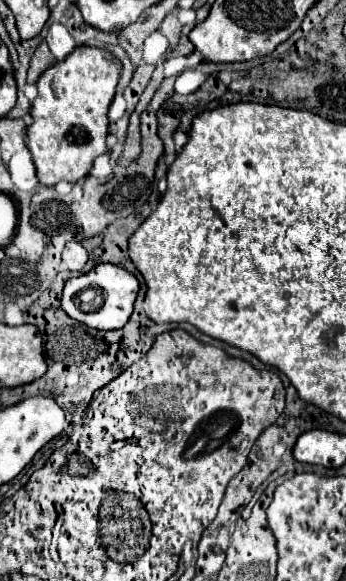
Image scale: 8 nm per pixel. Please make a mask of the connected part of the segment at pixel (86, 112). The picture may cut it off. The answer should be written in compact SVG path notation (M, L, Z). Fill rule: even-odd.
M77 46L65 60L49 66L37 80L37 98L31 102L31 126L27 126L27 148L33 156L37 178L45 186L61 180L85 178L93 160L107 152L107 110L115 96L119 64L105 48Z

